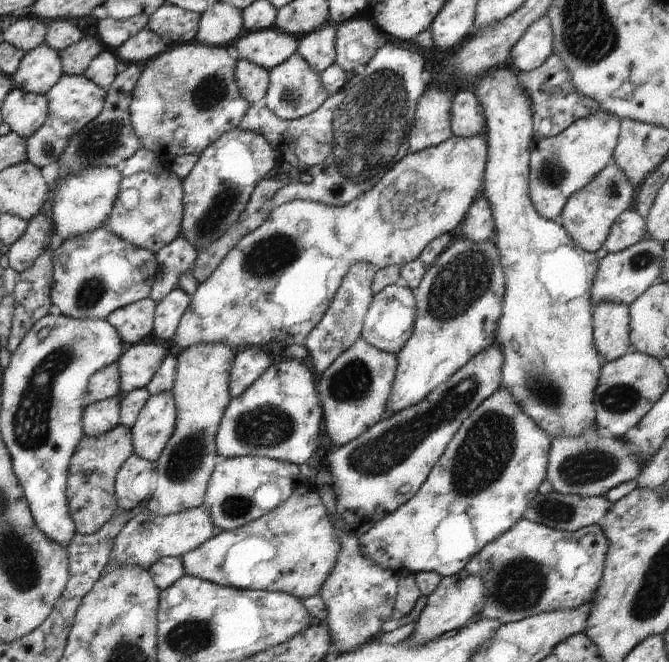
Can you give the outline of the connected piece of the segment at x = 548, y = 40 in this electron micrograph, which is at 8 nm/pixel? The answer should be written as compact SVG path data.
M547 15L538 18L528 26L514 48L510 50L510 66L526 72L542 66L546 59L553 54L553 28Z

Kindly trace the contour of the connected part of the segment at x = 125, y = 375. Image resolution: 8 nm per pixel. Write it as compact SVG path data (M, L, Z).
M152 342L127 346L117 362L121 390L130 392L146 387L168 355L162 345Z

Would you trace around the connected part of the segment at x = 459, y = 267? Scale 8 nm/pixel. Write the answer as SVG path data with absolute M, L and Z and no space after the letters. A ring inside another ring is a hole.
M458 239L427 266L418 288L413 289L416 314L412 336L395 354L398 368L386 404L388 413L418 404L470 358L496 341L505 288L505 274L494 241Z

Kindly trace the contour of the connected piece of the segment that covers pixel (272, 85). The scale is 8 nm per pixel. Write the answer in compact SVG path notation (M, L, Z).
M294 52L282 64L269 69L269 85L264 102L276 118L289 121L308 116L318 110L329 96L320 82L319 73L314 72L298 52Z

